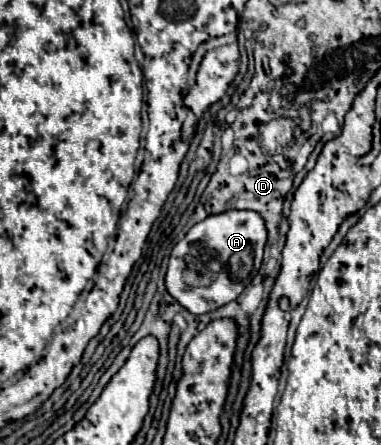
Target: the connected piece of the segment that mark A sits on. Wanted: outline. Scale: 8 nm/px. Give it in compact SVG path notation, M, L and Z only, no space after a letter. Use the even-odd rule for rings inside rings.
M228 210L222 214L208 216L206 220L194 224L188 230L188 234L172 248L168 270L166 270L166 288L180 306L194 310L194 314L196 314L196 308L202 310L202 306L196 304L198 300L216 300L214 308L224 306L228 300L236 300L240 296L242 284L246 284L246 280L252 282L254 262L256 262L256 272L258 272L258 268L262 264L264 246L266 246L266 226L264 226L264 220L260 218L260 214L256 214L252 210ZM192 278L210 278L210 286L194 286Z

